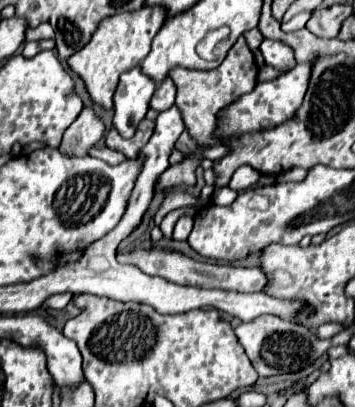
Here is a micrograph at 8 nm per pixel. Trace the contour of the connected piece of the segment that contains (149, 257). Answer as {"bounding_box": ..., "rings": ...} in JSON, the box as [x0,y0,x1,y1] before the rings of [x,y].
{"bounding_box":[119,248,267,292],"rings":[[[159,248],[151,250],[133,250],[127,254],[119,254],[121,264],[137,266],[147,276],[161,276],[167,282],[179,284],[179,286],[197,286],[197,288],[219,288],[219,290],[235,290],[235,292],[263,292],[267,286],[267,276],[261,268],[241,268],[233,264],[205,264],[195,262],[179,252],[167,252]]]}

